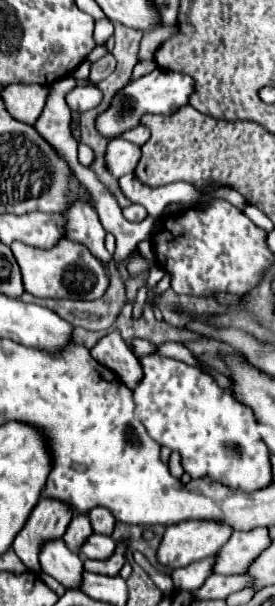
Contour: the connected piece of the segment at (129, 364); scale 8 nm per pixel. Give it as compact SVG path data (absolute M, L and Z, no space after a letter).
M111 332L105 338L101 338L91 348L91 356L99 364L105 364L109 370L113 370L125 386L135 388L135 384L141 382L141 376L143 376L141 362L133 356L133 352L119 336L119 332Z

